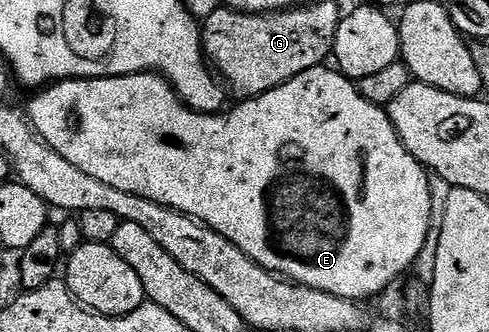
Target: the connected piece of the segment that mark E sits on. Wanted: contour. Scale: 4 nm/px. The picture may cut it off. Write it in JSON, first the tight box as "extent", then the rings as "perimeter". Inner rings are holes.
{"extent":[26,67,434,302],"perimeter":[[[328,67],[306,70],[298,74],[298,78],[290,78],[290,82],[266,94],[241,99],[237,108],[229,107],[221,112],[196,112],[188,107],[171,84],[158,72],[103,76],[97,80],[61,80],[37,91],[33,95],[36,97],[29,102],[28,108],[26,107],[26,115],[37,134],[54,150],[58,150],[58,154],[62,154],[66,162],[78,166],[82,174],[90,174],[90,178],[98,178],[98,182],[106,182],[106,186],[114,186],[114,190],[122,190],[126,194],[134,194],[150,202],[158,202],[162,206],[201,220],[205,226],[222,234],[222,238],[234,242],[234,246],[238,246],[242,254],[258,262],[258,266],[262,266],[267,272],[274,272],[294,284],[310,286],[314,290],[322,290],[338,298],[364,302],[367,296],[376,296],[383,288],[390,287],[419,258],[420,251],[427,244],[429,247],[428,231],[431,228],[433,231],[434,228],[431,184],[433,181],[424,165],[412,157],[410,150],[406,150],[387,111],[379,104],[366,102],[366,98],[362,98],[359,87],[353,81],[335,67]]]}

